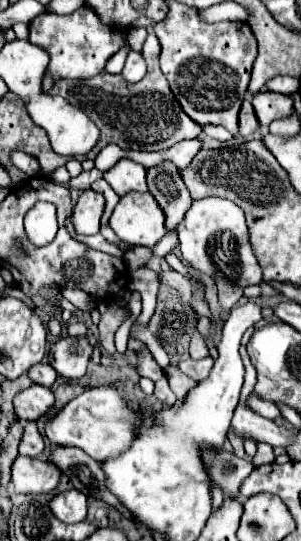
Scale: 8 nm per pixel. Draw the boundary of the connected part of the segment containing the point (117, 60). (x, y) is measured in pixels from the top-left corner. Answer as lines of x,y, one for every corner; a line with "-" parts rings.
127,43
123,48
121,48
116,54
114,54
105,66
105,71
110,74
120,74
124,67
127,53
130,50
130,46

